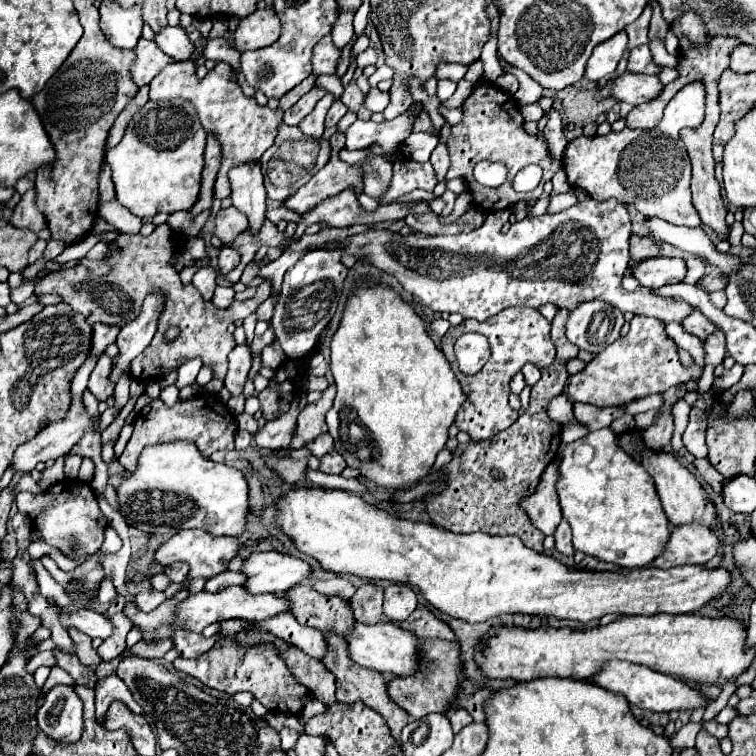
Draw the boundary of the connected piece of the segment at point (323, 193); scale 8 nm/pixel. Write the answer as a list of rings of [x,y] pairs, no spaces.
[[[336,133],[330,138],[331,155],[328,165],[324,169],[320,169],[320,173],[316,173],[316,177],[312,177],[308,181],[308,185],[304,185],[304,189],[300,189],[296,195],[290,197],[290,201],[286,201],[284,205],[294,209],[296,213],[304,213],[304,209],[312,209],[312,205],[318,205],[322,199],[332,197],[344,189],[354,189],[358,195],[362,193],[364,187],[364,169],[362,167],[352,167],[344,161],[340,161],[338,153],[345,146],[344,133]]]

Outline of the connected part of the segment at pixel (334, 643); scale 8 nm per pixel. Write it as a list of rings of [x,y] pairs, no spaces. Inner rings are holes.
[[[330,631],[324,635],[326,643],[328,643],[328,653],[322,657],[322,663],[334,673],[336,677],[336,699],[342,701],[342,703],[352,703],[352,701],[364,701],[368,707],[376,709],[388,723],[388,727],[392,729],[392,737],[400,737],[400,729],[408,723],[408,713],[404,709],[400,709],[390,697],[388,697],[388,691],[384,689],[386,681],[384,681],[384,675],[380,675],[378,671],[372,671],[372,669],[364,669],[360,665],[356,665],[350,657],[348,657],[348,651],[346,651],[346,645],[344,645],[344,637],[338,635],[336,631]]]

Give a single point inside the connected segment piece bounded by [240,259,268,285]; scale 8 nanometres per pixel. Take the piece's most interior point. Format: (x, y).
(251, 270)

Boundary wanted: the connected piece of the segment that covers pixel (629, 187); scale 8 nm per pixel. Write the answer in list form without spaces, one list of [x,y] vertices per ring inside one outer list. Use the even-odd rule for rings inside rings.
[[[698,83],[686,85],[676,93],[676,97],[668,103],[664,119],[660,121],[658,127],[654,129],[622,129],[620,133],[610,131],[602,137],[578,137],[572,139],[566,145],[562,163],[568,175],[568,183],[572,189],[582,189],[586,191],[592,199],[604,201],[604,199],[618,199],[624,201],[626,205],[634,205],[644,217],[658,217],[664,219],[672,225],[684,225],[684,227],[700,227],[700,217],[692,205],[690,197],[690,161],[688,153],[684,149],[684,143],[678,135],[682,127],[692,127],[692,123],[702,123],[704,121],[704,87]]]

